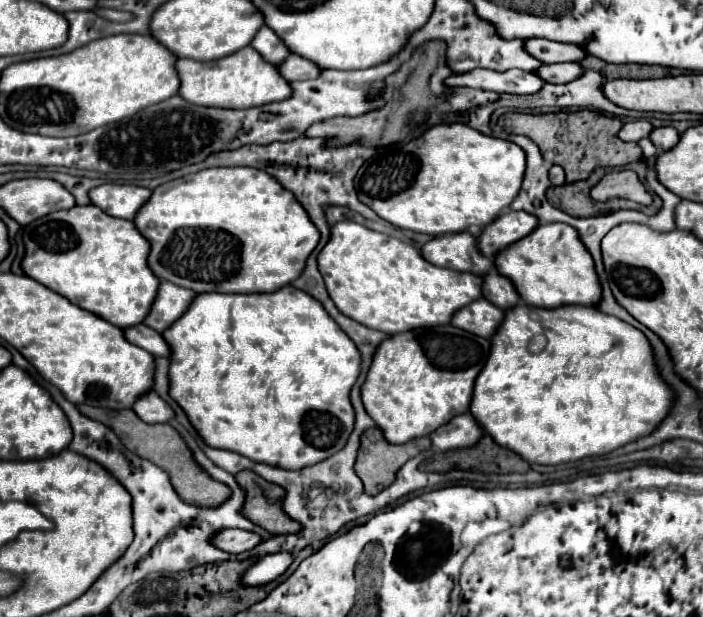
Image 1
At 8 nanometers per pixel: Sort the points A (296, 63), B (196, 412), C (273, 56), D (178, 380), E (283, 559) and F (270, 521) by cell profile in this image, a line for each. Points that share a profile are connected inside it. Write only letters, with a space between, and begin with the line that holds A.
A
B D
C
E
F

